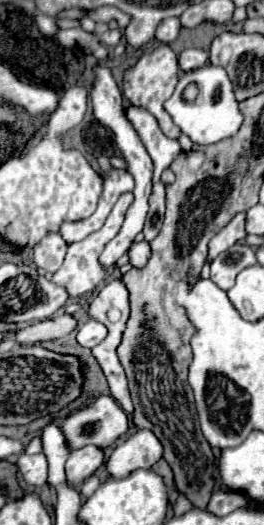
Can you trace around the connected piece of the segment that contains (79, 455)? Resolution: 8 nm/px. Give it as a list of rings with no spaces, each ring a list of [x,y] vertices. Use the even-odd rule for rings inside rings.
[[[85,446],[81,450],[73,450],[65,462],[65,476],[71,486],[83,484],[99,466],[103,464],[103,450],[95,446]]]

